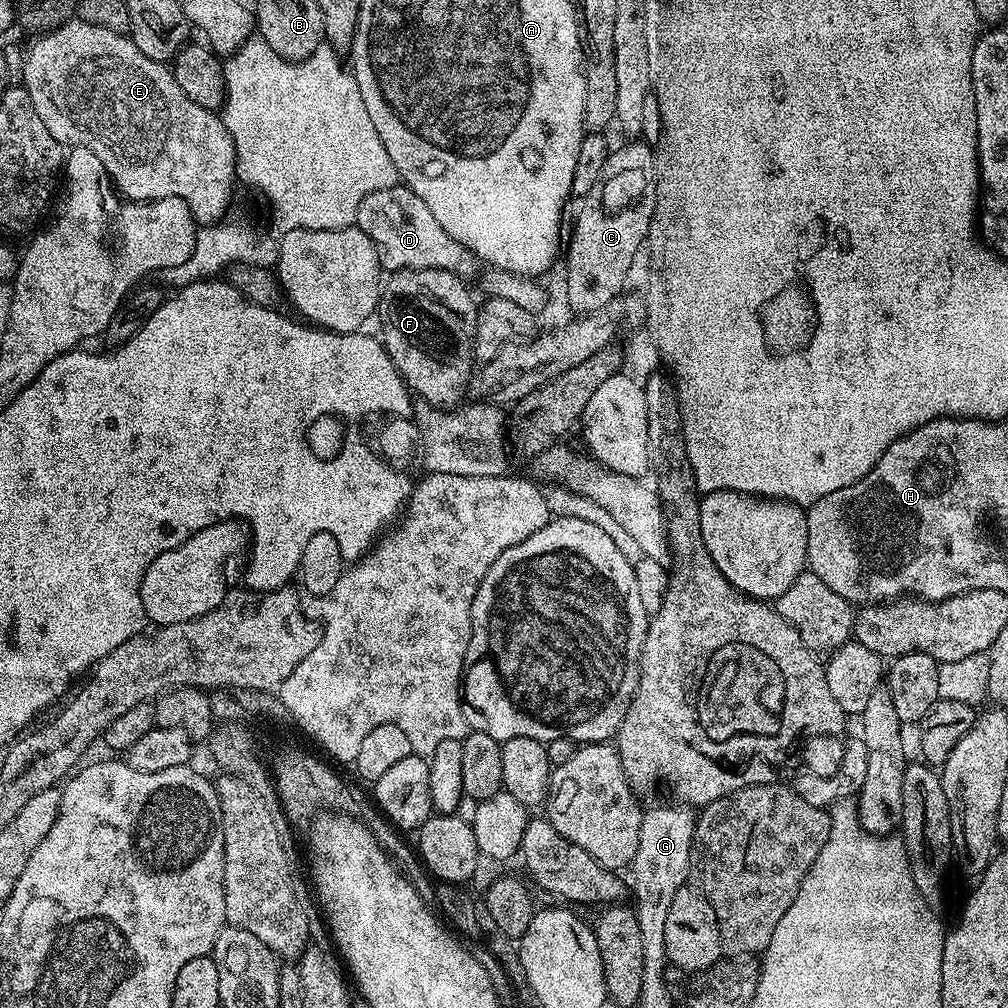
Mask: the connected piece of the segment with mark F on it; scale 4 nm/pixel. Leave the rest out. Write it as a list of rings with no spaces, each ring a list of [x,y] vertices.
[[[407,268],[391,273],[382,284],[378,312],[381,317],[384,315],[384,348],[394,366],[398,366],[400,376],[409,389],[415,395],[417,392],[419,399],[433,408],[455,409],[465,399],[474,375],[472,347],[476,337],[478,300],[472,297],[471,290],[464,284],[467,283],[453,272],[437,268]]]

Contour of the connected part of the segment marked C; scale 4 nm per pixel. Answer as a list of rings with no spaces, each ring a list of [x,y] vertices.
[[[639,143],[613,147],[597,182],[579,201],[572,241],[566,244],[568,304],[573,313],[609,307],[615,301],[612,299],[625,291],[620,284],[625,268],[637,263],[636,255],[645,247],[656,205],[656,158],[651,143]]]

